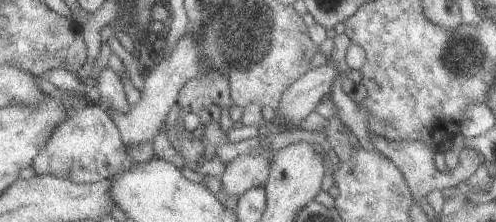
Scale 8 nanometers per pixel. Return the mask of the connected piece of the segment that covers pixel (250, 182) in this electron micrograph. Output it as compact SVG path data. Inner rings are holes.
M262 150L261 154L238 155L220 174L221 196L233 195L239 198L250 188L261 187L268 179L270 160L274 151Z

